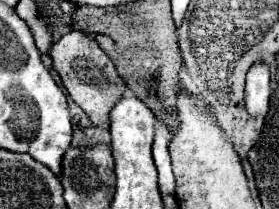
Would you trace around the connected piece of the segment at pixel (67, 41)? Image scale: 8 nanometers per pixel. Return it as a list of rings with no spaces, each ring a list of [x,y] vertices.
[[[72,30],[72,32],[64,34],[58,42],[54,42],[48,54],[50,54],[50,58],[54,62],[54,70],[58,72],[70,98],[88,114],[88,118],[92,120],[94,126],[108,128],[110,126],[108,114],[110,114],[114,102],[120,100],[120,94],[124,92],[126,84],[118,76],[112,60],[106,56],[106,52],[96,44],[96,40],[92,36]]]

